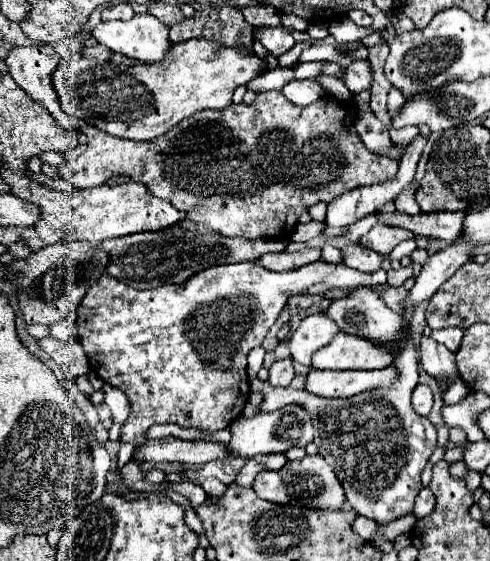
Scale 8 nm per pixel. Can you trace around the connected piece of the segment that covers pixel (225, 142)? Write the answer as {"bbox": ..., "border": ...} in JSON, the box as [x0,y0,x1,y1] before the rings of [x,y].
{"bbox":[58,90,398,238],"border":[[[280,90],[258,94],[250,106],[230,104],[224,110],[202,110],[150,142],[114,138],[81,120],[81,132],[88,139],[86,151],[72,164],[60,164],[58,172],[64,182],[78,188],[104,184],[110,176],[118,174],[130,176],[134,182],[146,184],[156,198],[162,198],[186,212],[190,220],[202,222],[228,238],[288,238],[298,224],[298,216],[312,204],[332,202],[348,190],[384,182],[398,172],[396,160],[374,156],[362,144],[354,120],[356,112],[350,106],[340,104],[334,96],[322,96],[310,106],[296,106]]]}

